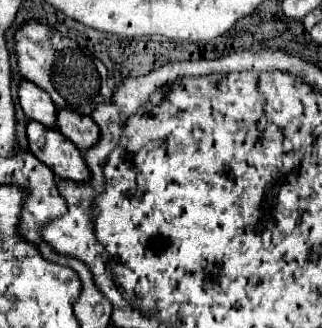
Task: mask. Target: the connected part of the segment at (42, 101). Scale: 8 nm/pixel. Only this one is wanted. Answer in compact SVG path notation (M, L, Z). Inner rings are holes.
M22 81L18 97L20 97L20 105L28 119L34 119L34 121L42 123L44 127L58 131L58 117L56 117L58 109L54 107L54 103L46 91L42 91L40 87L36 87L30 81Z

